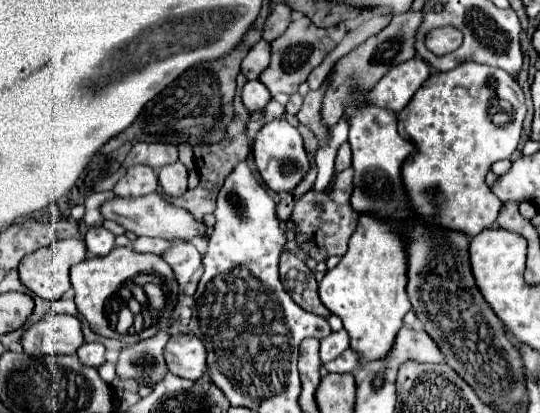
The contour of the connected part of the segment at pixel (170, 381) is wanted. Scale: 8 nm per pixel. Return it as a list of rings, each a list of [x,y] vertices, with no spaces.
[[[168,373],[168,375],[164,377],[164,381],[160,381],[160,383],[154,387],[154,391],[156,391],[158,395],[162,395],[162,393],[176,393],[176,391],[188,391],[194,384],[194,381],[180,379],[180,377]]]

